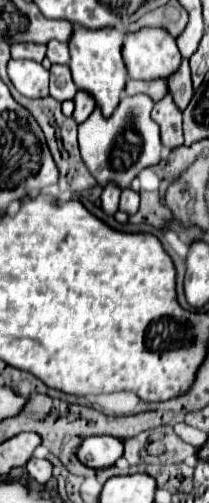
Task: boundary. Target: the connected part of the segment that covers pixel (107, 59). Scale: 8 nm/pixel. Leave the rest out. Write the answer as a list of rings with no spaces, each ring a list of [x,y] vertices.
[[[76,27],[68,43],[70,45],[68,67],[72,71],[72,79],[80,91],[86,91],[88,95],[94,97],[104,117],[110,117],[114,113],[114,109],[120,103],[120,93],[124,91],[124,85],[128,81],[128,71],[122,59],[122,43],[124,43],[124,33],[112,27],[96,29],[96,31]]]

